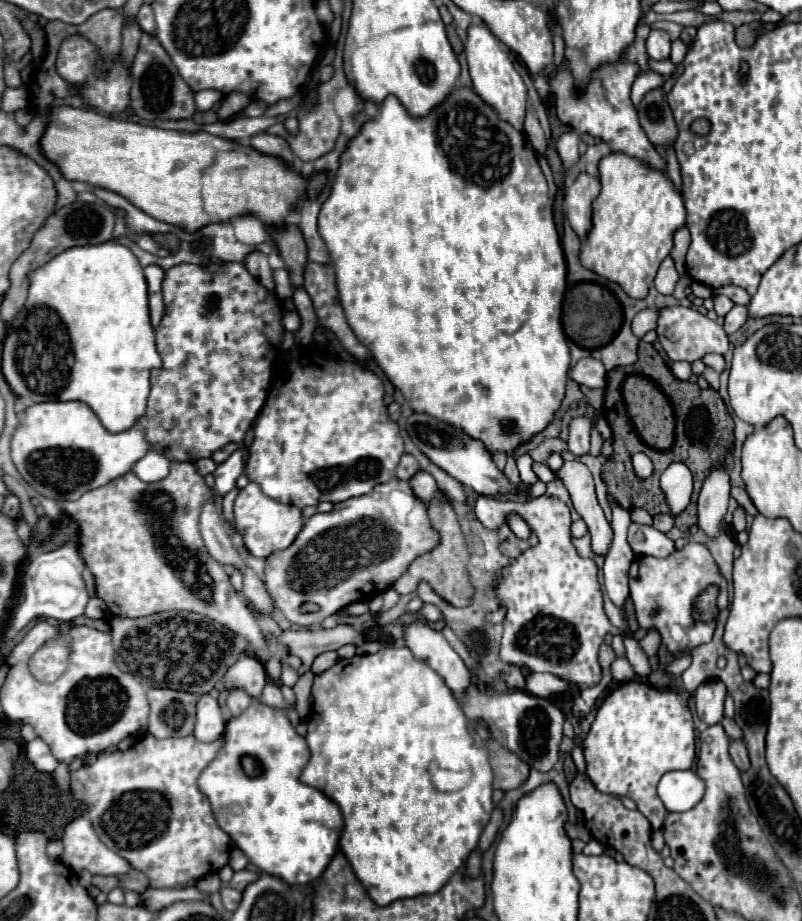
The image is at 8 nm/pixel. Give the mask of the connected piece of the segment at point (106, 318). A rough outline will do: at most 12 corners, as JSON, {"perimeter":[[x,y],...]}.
{"perimeter":[[117,240],[29,272],[3,374],[109,432],[161,368],[139,260]]}

